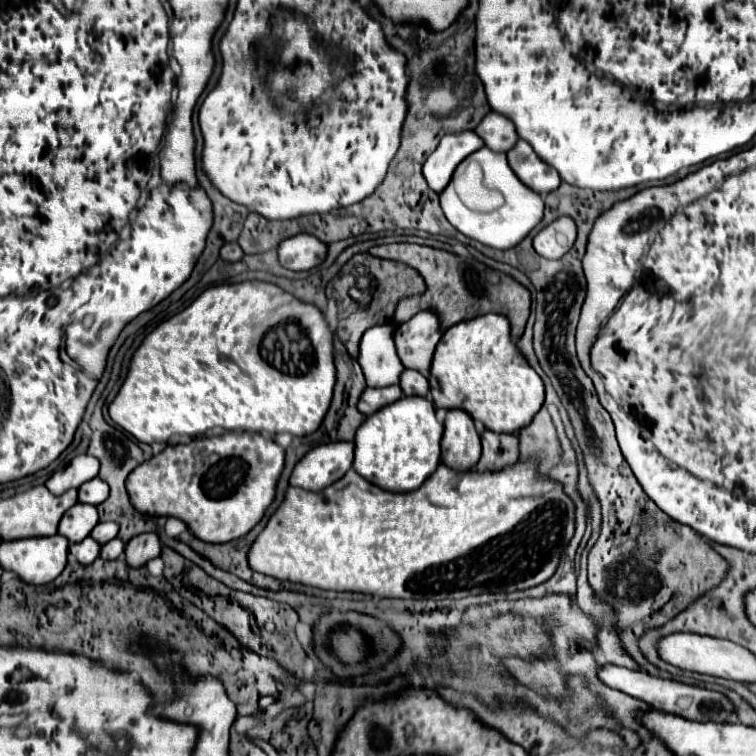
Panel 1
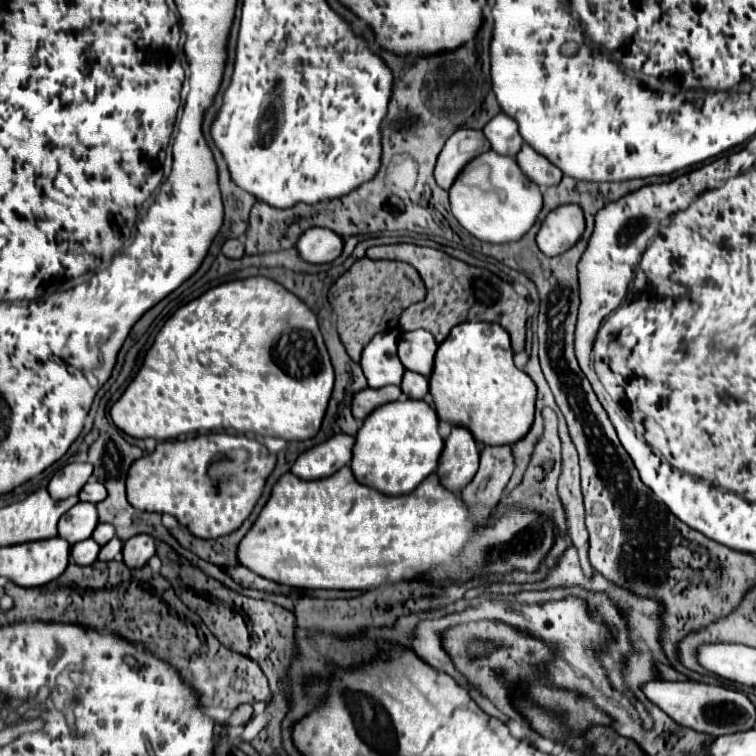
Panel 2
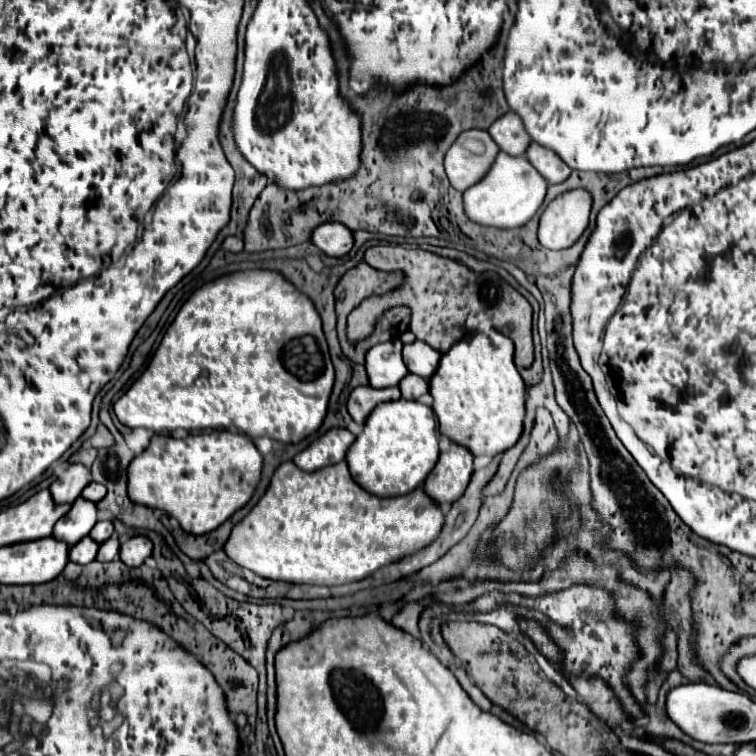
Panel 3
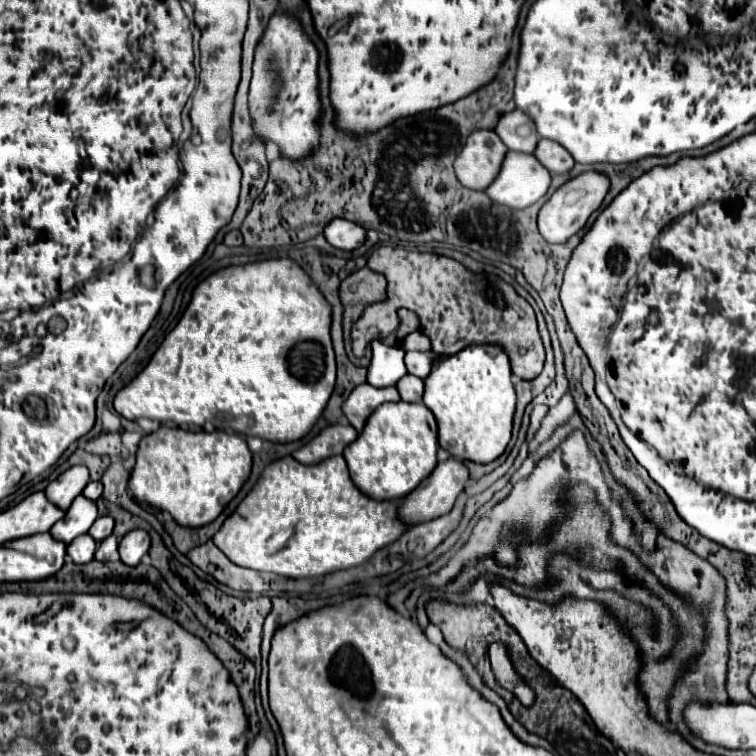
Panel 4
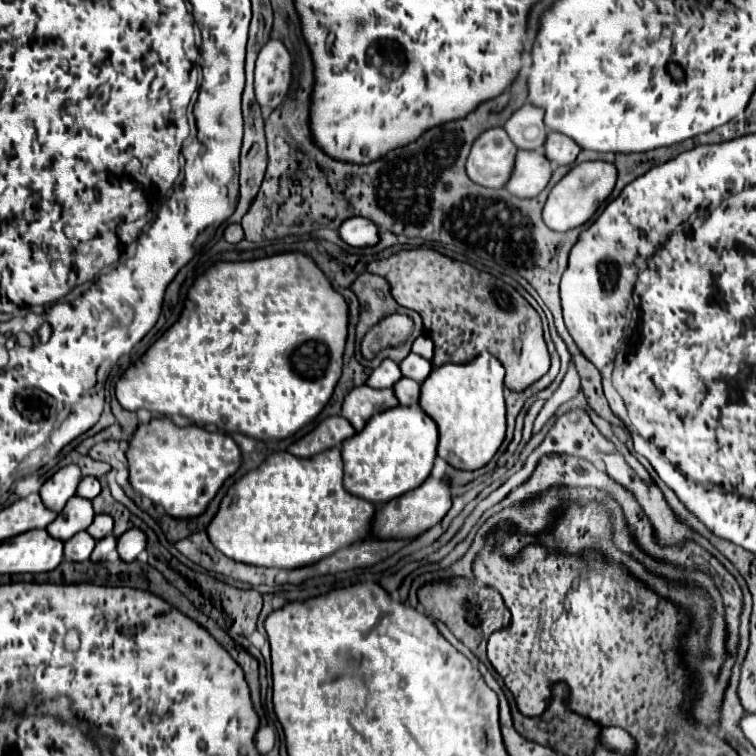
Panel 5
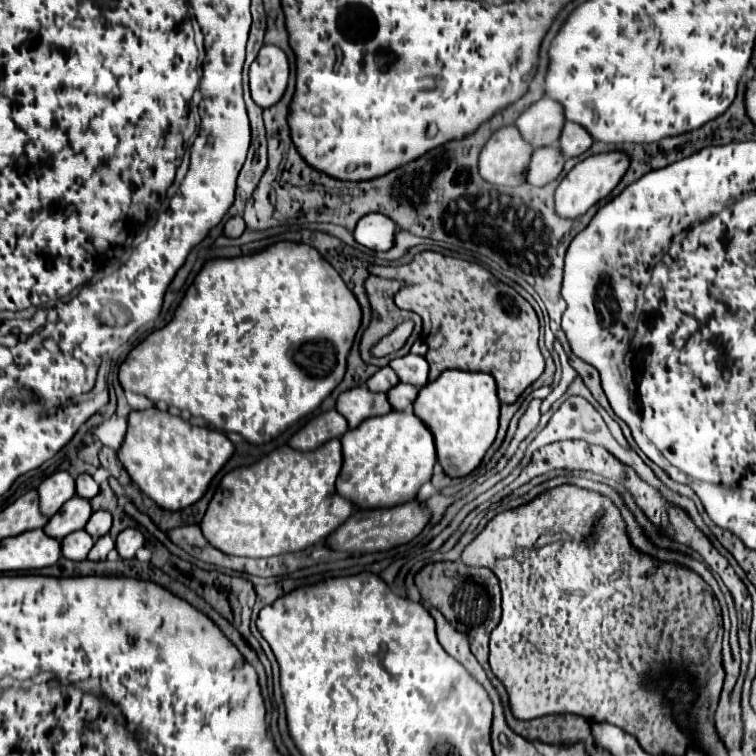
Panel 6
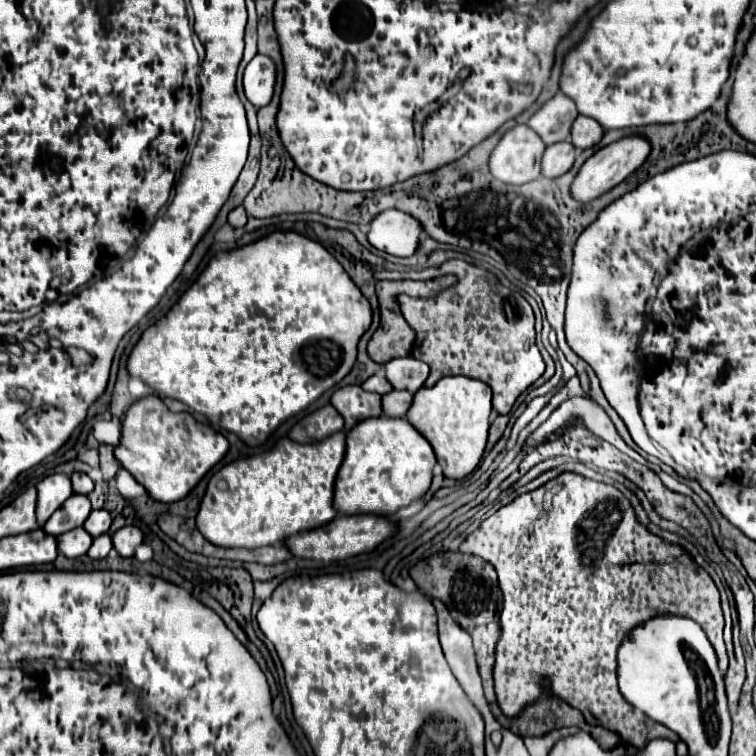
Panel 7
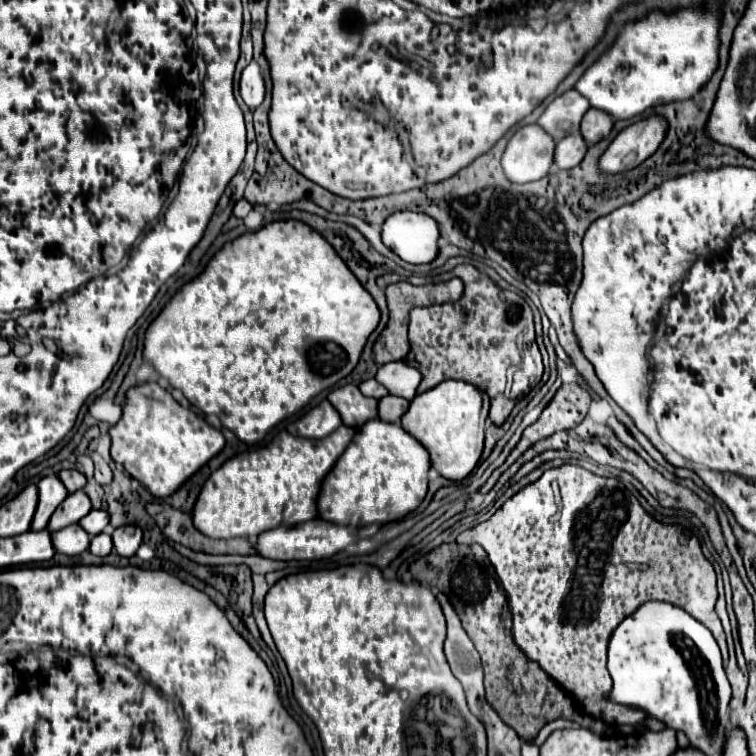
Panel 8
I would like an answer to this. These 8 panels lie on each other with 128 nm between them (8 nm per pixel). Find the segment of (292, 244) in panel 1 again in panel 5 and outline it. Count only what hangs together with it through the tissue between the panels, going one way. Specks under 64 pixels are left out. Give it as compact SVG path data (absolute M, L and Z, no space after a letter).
M362 216L344 220L338 228L338 234L348 246L356 246L356 248L374 246L378 242L378 228L372 226L372 222L368 222Z

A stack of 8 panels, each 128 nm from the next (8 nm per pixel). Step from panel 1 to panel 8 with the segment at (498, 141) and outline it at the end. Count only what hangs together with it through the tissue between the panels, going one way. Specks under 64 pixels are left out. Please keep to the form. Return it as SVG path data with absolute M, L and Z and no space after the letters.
M574 90L564 92L562 96L554 98L544 114L538 118L538 126L554 138L554 142L560 142L564 136L568 136L568 118L570 118L570 134L578 134L580 120L584 112L588 110L588 100Z

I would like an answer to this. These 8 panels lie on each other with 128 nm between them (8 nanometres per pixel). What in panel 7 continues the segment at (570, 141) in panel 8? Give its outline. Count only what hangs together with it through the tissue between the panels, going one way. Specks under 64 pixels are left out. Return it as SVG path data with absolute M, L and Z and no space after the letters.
M558 142L558 144L552 144L544 150L544 156L542 156L542 176L544 178L556 178L556 176L562 176L566 174L572 164L574 164L574 146L570 142Z

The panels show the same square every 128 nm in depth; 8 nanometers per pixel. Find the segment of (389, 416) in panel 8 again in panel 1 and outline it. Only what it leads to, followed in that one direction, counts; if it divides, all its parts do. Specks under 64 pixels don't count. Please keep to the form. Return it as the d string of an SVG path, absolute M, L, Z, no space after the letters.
M404 370L400 376L400 388L406 396L426 396L430 390L428 378L418 370Z

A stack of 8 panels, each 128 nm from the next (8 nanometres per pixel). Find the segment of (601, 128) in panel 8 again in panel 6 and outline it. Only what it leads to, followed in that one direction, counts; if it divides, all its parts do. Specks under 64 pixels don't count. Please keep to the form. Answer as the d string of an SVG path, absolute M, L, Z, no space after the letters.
M566 122L560 138L558 138L558 148L566 158L574 158L584 154L592 146L592 138L588 138L586 130L580 130L580 126Z

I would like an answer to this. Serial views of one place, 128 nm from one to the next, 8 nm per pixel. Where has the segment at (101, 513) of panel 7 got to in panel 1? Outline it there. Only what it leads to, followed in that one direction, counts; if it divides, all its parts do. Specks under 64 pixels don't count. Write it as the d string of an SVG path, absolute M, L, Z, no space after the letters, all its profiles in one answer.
M100 522L100 524L96 524L96 530L92 530L90 536L96 538L96 542L106 544L118 536L118 530L120 530L120 526L116 522Z

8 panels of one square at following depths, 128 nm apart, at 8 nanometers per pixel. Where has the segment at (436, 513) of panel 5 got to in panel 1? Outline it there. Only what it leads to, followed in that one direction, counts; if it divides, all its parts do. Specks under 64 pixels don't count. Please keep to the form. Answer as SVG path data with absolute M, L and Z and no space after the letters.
M460 408L448 410L442 436L442 462L456 466L456 470L468 470L468 466L478 464L480 450L480 434L472 416Z

